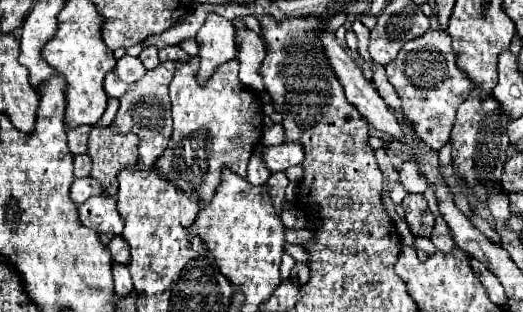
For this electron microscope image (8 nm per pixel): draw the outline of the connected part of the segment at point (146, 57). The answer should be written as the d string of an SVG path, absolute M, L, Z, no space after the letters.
M154 46L144 48L142 54L140 54L140 60L142 60L142 64L146 66L146 70L156 68L156 66L160 64L160 60L158 60L158 48L154 48Z

